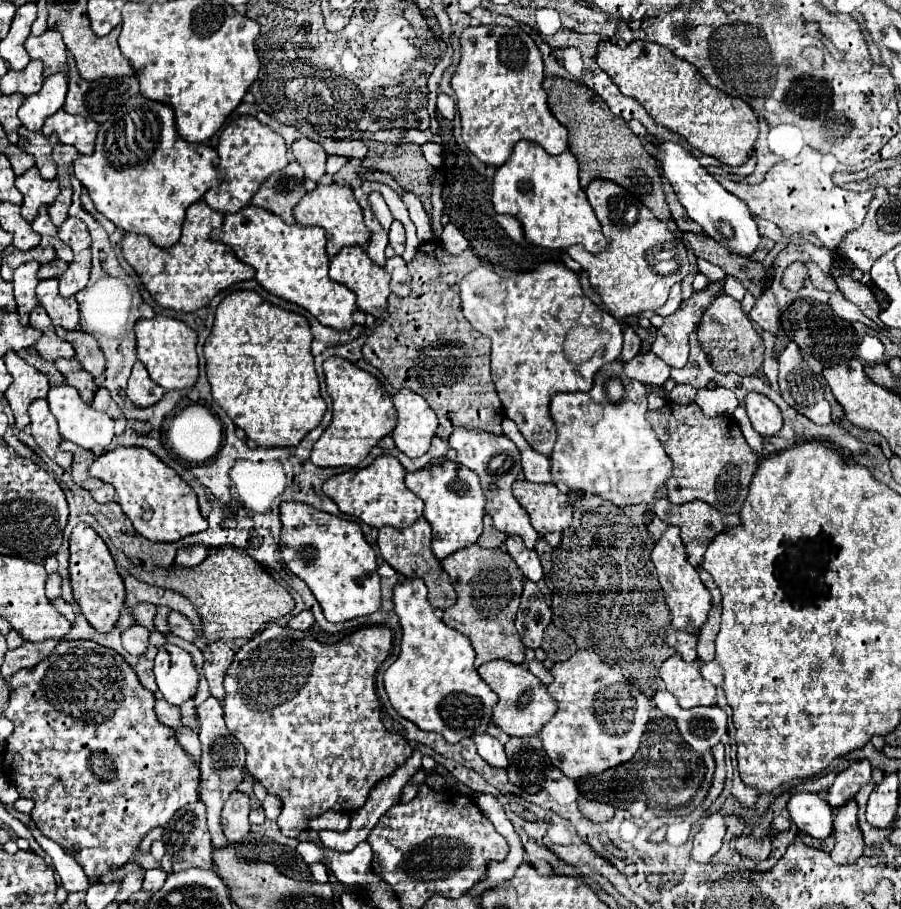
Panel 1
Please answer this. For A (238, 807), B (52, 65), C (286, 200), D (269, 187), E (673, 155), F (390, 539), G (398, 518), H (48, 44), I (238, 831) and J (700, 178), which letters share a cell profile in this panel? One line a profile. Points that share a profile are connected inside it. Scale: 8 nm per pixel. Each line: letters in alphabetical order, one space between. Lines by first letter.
A I
B H
C D
E J
F
G

